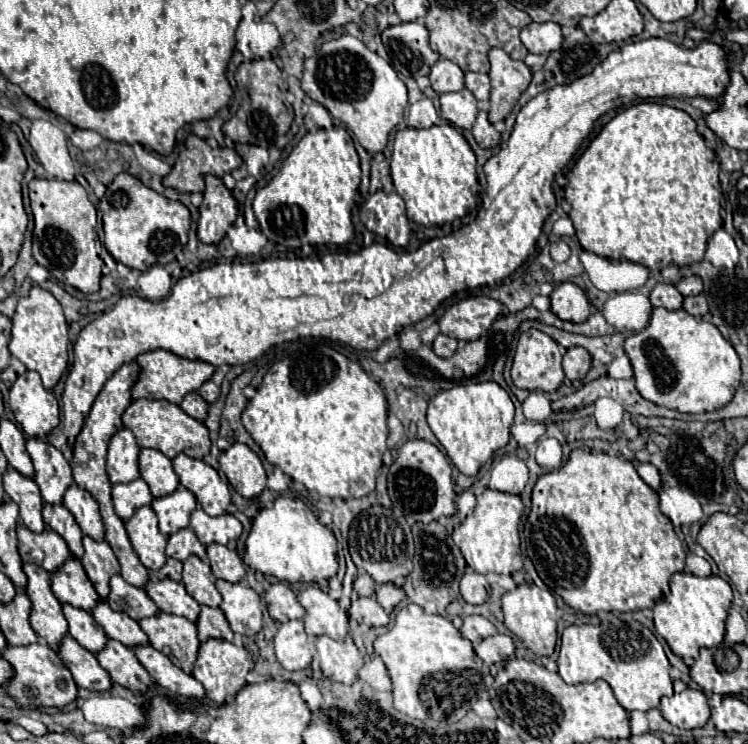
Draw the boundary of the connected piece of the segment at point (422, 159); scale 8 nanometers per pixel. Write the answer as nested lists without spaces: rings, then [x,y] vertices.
[[[451,124],[431,126],[431,128],[403,128],[395,134],[393,154],[391,154],[391,178],[397,194],[407,204],[409,220],[423,226],[441,226],[445,222],[453,222],[463,218],[465,214],[477,208],[477,196],[481,192],[477,180],[477,156],[471,150],[469,142],[463,138],[459,130]]]

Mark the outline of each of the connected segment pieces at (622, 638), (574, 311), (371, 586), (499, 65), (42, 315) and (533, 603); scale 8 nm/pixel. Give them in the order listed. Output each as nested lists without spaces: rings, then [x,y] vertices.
[[[611,622],[603,624],[571,624],[561,634],[561,647],[557,666],[559,676],[567,684],[595,682],[605,680],[611,688],[619,704],[631,712],[641,710],[647,712],[659,706],[661,696],[673,694],[673,682],[669,676],[671,664],[663,652],[663,646],[653,636],[649,628],[641,622],[619,622],[619,626]]]
[[[571,282],[559,284],[553,290],[551,312],[557,314],[561,320],[569,320],[569,322],[583,322],[591,316],[589,300],[587,300],[585,292]]]
[[[361,572],[359,576],[357,576],[357,580],[355,580],[355,584],[353,584],[353,590],[359,594],[359,596],[373,596],[375,594],[375,580],[369,576],[369,574],[365,574],[365,572]]]
[[[493,48],[489,52],[489,78],[491,78],[491,108],[489,120],[505,120],[519,96],[527,90],[531,82],[531,68],[523,60],[513,60],[505,50]]]
[[[33,286],[29,296],[19,298],[15,314],[13,314],[13,328],[11,328],[11,342],[9,350],[17,356],[27,370],[35,370],[41,374],[43,386],[53,388],[67,368],[67,354],[69,354],[69,338],[67,338],[67,320],[63,316],[61,304],[53,294],[47,290]]]
[[[521,584],[513,592],[503,594],[503,614],[505,614],[505,626],[537,656],[551,656],[555,650],[557,640],[557,624],[549,616],[543,600],[541,590],[535,584]]]

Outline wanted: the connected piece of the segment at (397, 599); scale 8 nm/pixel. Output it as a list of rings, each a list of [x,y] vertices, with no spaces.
[[[387,582],[387,584],[379,584],[377,586],[377,602],[387,610],[391,612],[395,606],[399,606],[405,598],[405,592],[401,586],[393,584],[393,582]]]

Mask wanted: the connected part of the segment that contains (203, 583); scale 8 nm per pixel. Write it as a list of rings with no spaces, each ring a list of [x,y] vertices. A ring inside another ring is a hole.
[[[189,556],[183,562],[183,586],[199,602],[207,606],[219,606],[221,594],[215,588],[211,566],[197,556]]]

